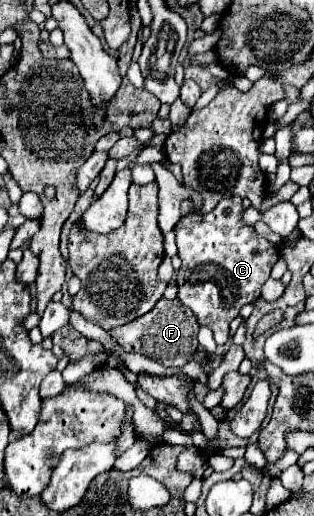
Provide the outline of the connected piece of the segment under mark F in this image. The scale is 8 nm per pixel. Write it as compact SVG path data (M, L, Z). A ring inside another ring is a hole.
M163 297L157 301L157 307L149 311L149 315L143 315L141 319L135 319L133 323L115 327L109 333L113 339L119 341L119 345L125 351L135 351L165 367L179 369L187 365L197 351L197 331L199 331L199 325L193 311L189 311L189 307L185 307L179 299L169 301Z

